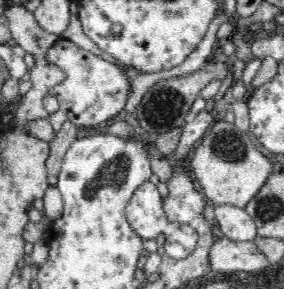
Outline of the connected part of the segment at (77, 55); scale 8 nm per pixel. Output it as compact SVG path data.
M59 38L45 55L64 71L61 82L49 87L48 95L56 97L59 110L76 124L86 128L100 127L116 116L125 116L124 106L130 91L130 78L116 64L100 58L72 41Z

